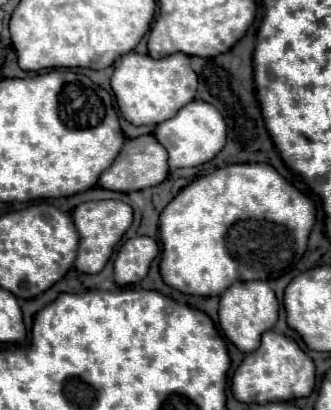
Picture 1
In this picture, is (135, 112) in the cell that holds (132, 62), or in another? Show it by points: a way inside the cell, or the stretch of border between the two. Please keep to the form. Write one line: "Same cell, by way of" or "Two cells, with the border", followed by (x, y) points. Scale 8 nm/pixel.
Same cell, by way of (121, 88), (129, 110)

